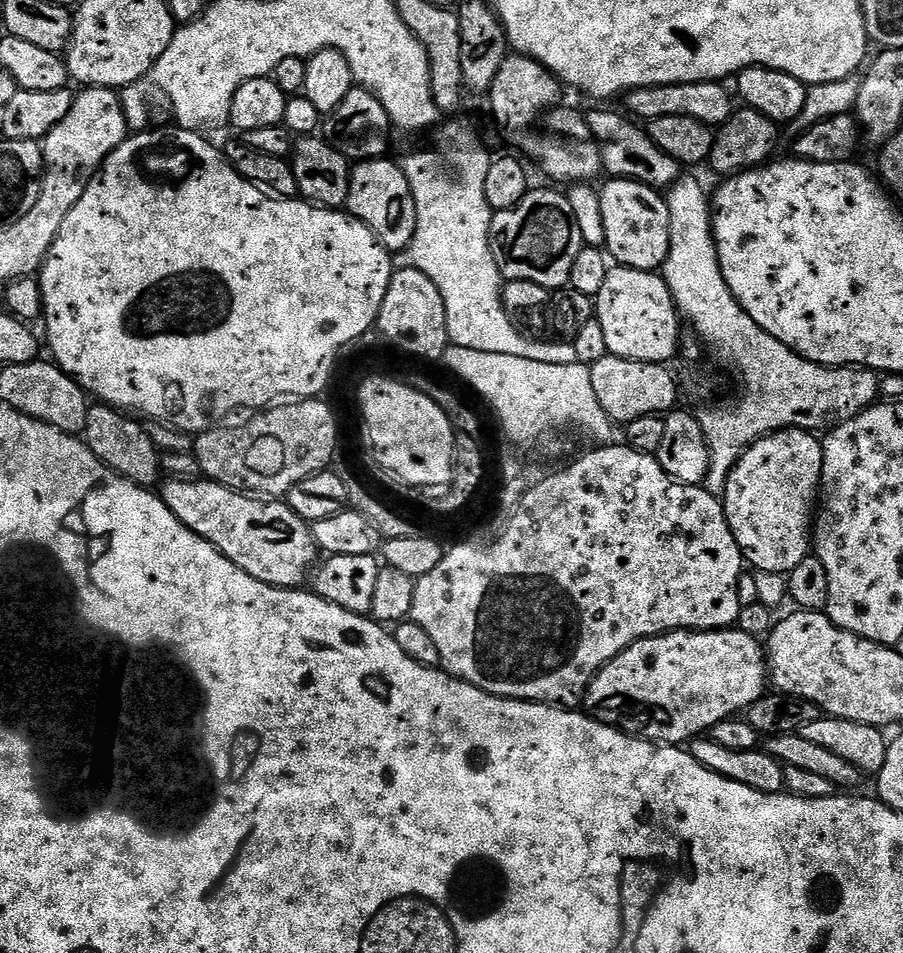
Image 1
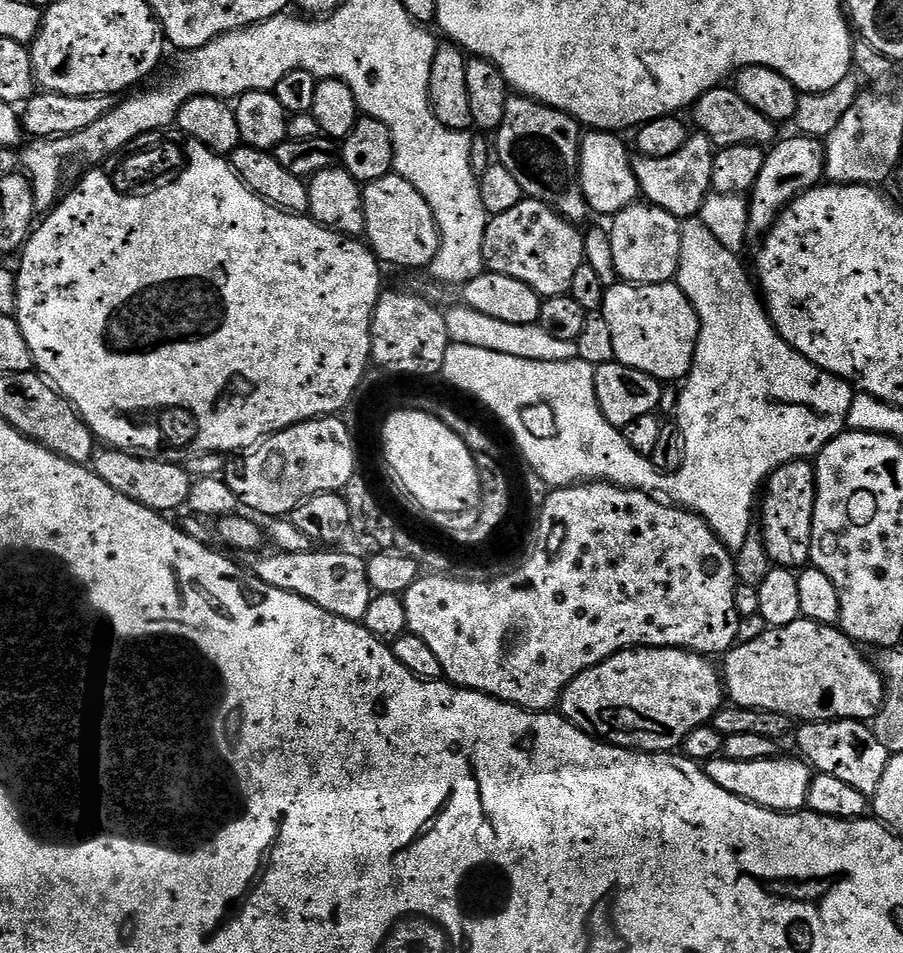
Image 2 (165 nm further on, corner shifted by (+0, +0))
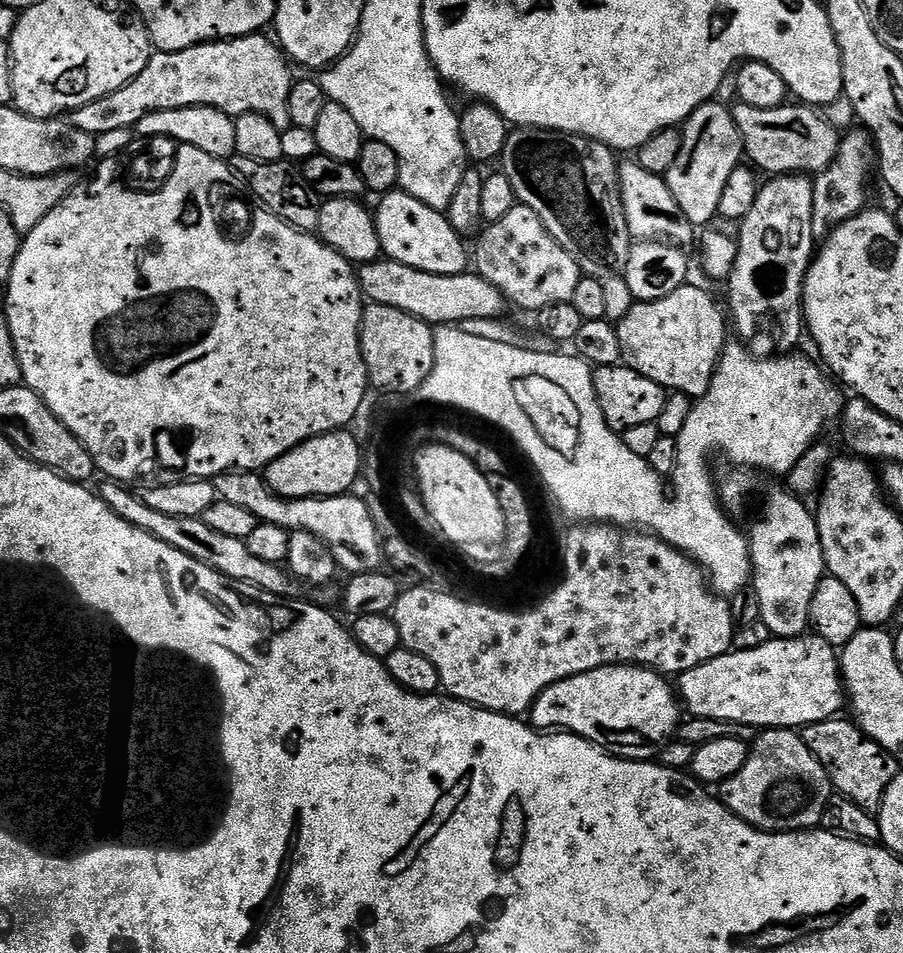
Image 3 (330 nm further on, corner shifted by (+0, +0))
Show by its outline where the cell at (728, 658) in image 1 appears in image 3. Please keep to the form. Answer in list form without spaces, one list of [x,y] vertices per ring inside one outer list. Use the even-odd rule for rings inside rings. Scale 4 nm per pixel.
[[[611,664],[605,668],[598,670],[590,670],[586,674],[578,674],[574,678],[566,678],[562,682],[554,682],[546,690],[542,690],[540,697],[532,703],[532,711],[530,713],[531,727],[537,730],[559,730],[561,732],[571,732],[574,736],[580,736],[583,740],[589,740],[591,744],[597,748],[604,749],[609,756],[618,756],[622,760],[642,760],[645,762],[651,761],[653,758],[659,757],[662,745],[673,739],[674,733],[677,731],[678,725],[682,720],[682,704],[678,699],[677,693],[668,684],[661,673],[652,671],[651,668],[637,668],[634,664]]]

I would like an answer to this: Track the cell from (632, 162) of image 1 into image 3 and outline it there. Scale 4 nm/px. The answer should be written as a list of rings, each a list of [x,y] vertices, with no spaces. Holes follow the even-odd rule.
[[[716,103],[703,104],[683,125],[682,150],[678,150],[678,159],[674,161],[674,166],[670,166],[666,177],[680,213],[694,226],[708,226],[717,219],[722,189],[746,156],[744,139],[731,111]]]

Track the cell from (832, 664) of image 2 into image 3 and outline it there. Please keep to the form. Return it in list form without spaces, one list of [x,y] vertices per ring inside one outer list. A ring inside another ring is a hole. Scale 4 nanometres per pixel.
[[[815,634],[769,638],[766,643],[757,644],[755,648],[741,648],[718,658],[710,658],[710,662],[702,662],[702,666],[694,666],[694,670],[681,672],[678,683],[678,696],[689,717],[725,720],[757,730],[802,730],[808,724],[839,717],[840,707],[846,704],[837,649]]]

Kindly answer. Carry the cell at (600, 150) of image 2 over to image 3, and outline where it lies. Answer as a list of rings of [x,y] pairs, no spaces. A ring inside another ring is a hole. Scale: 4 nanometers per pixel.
[[[635,162],[621,163],[620,171],[620,202],[626,218],[628,232],[633,241],[659,240],[661,244],[685,246],[693,243],[694,225],[680,213],[678,202],[670,194],[667,179],[658,174],[650,174],[642,170],[642,166]],[[693,232],[693,236],[692,236]]]

